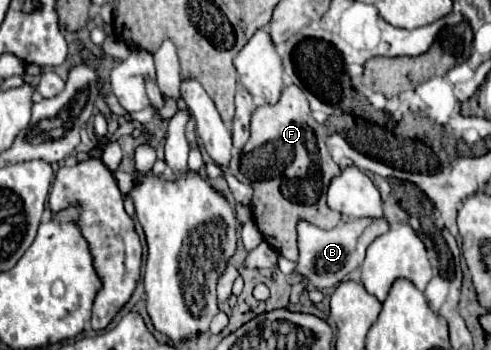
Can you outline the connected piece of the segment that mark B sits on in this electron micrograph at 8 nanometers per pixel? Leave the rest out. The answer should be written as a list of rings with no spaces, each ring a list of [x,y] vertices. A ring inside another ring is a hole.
[[[298,219],[296,223],[298,231],[298,277],[312,283],[316,289],[330,289],[336,287],[346,279],[348,273],[352,273],[356,267],[360,267],[360,261],[364,261],[364,253],[368,245],[388,231],[386,219],[348,219],[340,223],[338,227],[326,231],[316,227],[314,223],[306,219]]]

